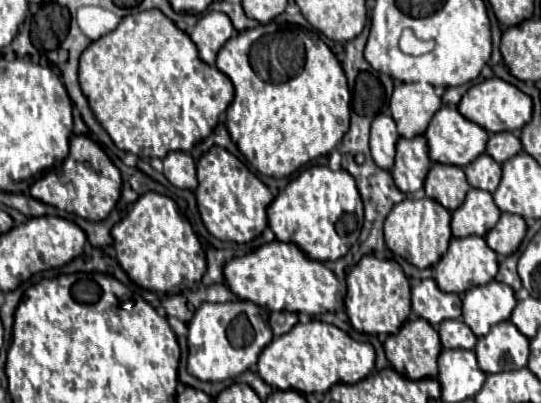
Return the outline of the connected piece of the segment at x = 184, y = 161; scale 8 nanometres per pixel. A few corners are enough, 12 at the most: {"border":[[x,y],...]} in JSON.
{"border":[[183,151],[163,159],[163,175],[181,189],[197,189],[195,161]]}

